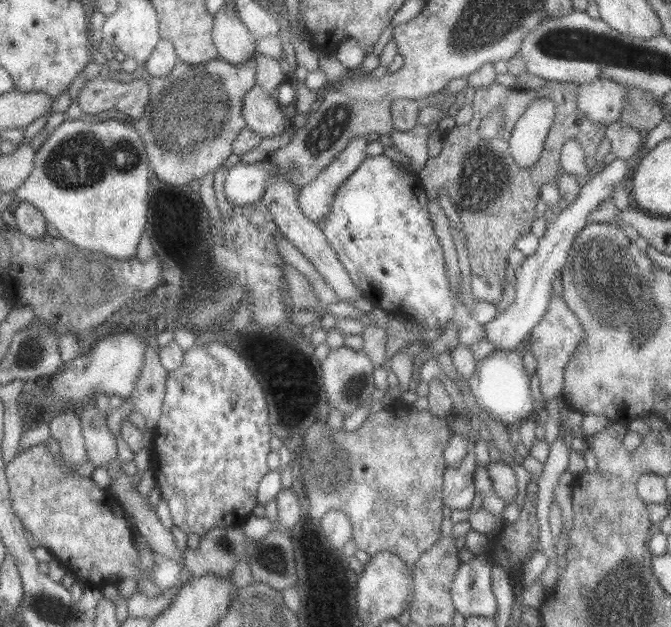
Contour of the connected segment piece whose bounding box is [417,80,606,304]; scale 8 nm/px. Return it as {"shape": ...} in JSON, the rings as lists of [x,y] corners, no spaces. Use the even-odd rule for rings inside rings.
{"shape":[[[548,80],[541,88],[529,88],[527,90],[515,90],[515,89],[509,89],[506,87],[503,87],[503,85],[500,85],[499,83],[493,83],[489,86],[483,86],[481,88],[475,88],[475,92],[473,95],[473,98],[471,98],[471,110],[473,110],[473,118],[471,118],[470,122],[467,122],[466,124],[463,124],[463,126],[457,126],[455,125],[447,134],[445,134],[445,138],[443,138],[442,141],[442,147],[439,152],[439,155],[436,157],[434,156],[431,159],[428,159],[428,161],[423,165],[423,168],[421,168],[420,171],[417,172],[418,180],[421,181],[422,189],[424,190],[424,193],[426,194],[426,198],[428,200],[436,199],[436,193],[438,190],[445,190],[445,194],[447,195],[447,198],[449,198],[449,202],[451,203],[451,206],[455,209],[455,212],[457,212],[457,216],[459,219],[459,222],[461,223],[461,232],[463,234],[463,237],[467,238],[467,259],[469,259],[469,270],[471,271],[471,281],[470,281],[470,290],[473,298],[475,298],[477,301],[483,301],[486,303],[495,304],[497,303],[501,298],[501,292],[503,292],[503,287],[507,283],[505,280],[505,269],[507,268],[508,262],[506,260],[507,252],[509,250],[512,250],[514,248],[515,241],[522,235],[527,234],[530,232],[531,223],[536,219],[536,211],[535,206],[538,202],[539,193],[540,193],[540,186],[543,186],[544,184],[556,184],[556,176],[558,174],[563,174],[563,170],[560,167],[559,164],[559,155],[561,146],[565,144],[568,140],[574,140],[575,142],[579,143],[579,146],[582,148],[583,151],[583,164],[585,171],[587,169],[593,168],[597,162],[594,159],[594,154],[596,152],[597,145],[601,140],[604,138],[604,131],[606,128],[605,124],[597,123],[597,122],[589,122],[585,116],[581,116],[579,112],[577,112],[578,108],[575,102],[575,93],[576,93],[576,85],[573,83],[559,83],[559,82],[549,82]],[[538,98],[549,98],[550,101],[554,104],[554,110],[555,110],[555,118],[554,121],[551,122],[551,126],[548,130],[547,137],[544,140],[542,151],[540,152],[539,158],[537,159],[537,162],[533,164],[533,166],[529,167],[519,167],[517,166],[510,157],[510,152],[508,151],[508,139],[511,135],[511,130],[513,129],[513,125],[515,125],[515,122],[517,121],[517,118],[521,116],[521,114],[526,109],[526,106],[532,101],[537,100]],[[496,106],[500,106],[501,115],[503,115],[503,120],[501,120],[501,128],[499,128],[499,134],[495,138],[489,139],[488,141],[481,140],[479,136],[477,136],[477,127],[479,127],[479,123],[481,123],[481,119],[485,118],[485,115],[489,113],[489,110],[492,110],[492,108],[496,108]]]}

